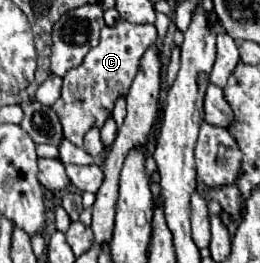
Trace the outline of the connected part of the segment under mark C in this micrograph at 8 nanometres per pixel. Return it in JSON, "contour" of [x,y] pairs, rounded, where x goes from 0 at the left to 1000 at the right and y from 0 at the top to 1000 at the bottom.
{"contour":[[[458,72],[450,95],[404,95],[388,110],[381,171],[335,202],[304,255],[258,270],[258,285],[242,293],[235,369],[196,399],[242,475],[250,529],[312,559],[319,513],[342,490],[381,490],[412,452],[427,452],[450,369],[488,369],[488,338],[504,331],[519,278],[535,270],[535,232],[550,202],[588,171],[604,171],[604,110],[573,87],[519,95],[481,72]]]}

